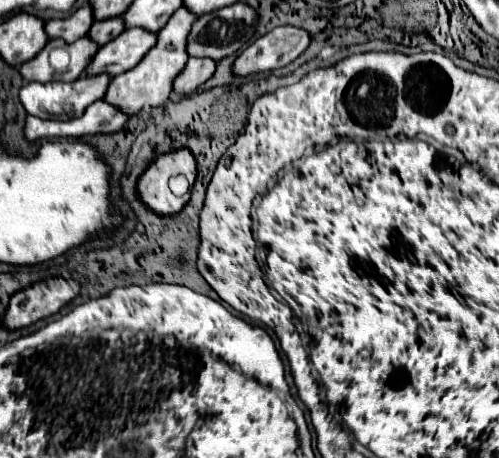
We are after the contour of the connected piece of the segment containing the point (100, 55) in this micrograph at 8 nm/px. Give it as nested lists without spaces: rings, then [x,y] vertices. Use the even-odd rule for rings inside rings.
[[[142,27],[126,29],[116,39],[100,47],[86,75],[94,75],[94,73],[120,75],[132,69],[142,59],[142,55],[146,55],[146,51],[150,51],[156,45],[156,41],[158,41],[158,33],[146,31]]]

